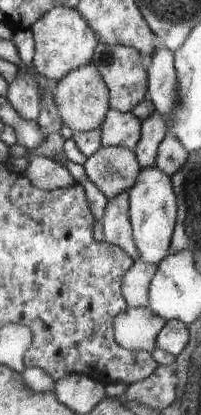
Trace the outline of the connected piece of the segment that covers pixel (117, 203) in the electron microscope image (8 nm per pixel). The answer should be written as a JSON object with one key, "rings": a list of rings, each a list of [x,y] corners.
{"rings":[[[128,192],[120,193],[116,198],[108,200],[102,218],[102,227],[105,241],[124,249],[124,252],[136,261],[140,259],[140,253],[134,243],[129,209],[130,195]]]}

